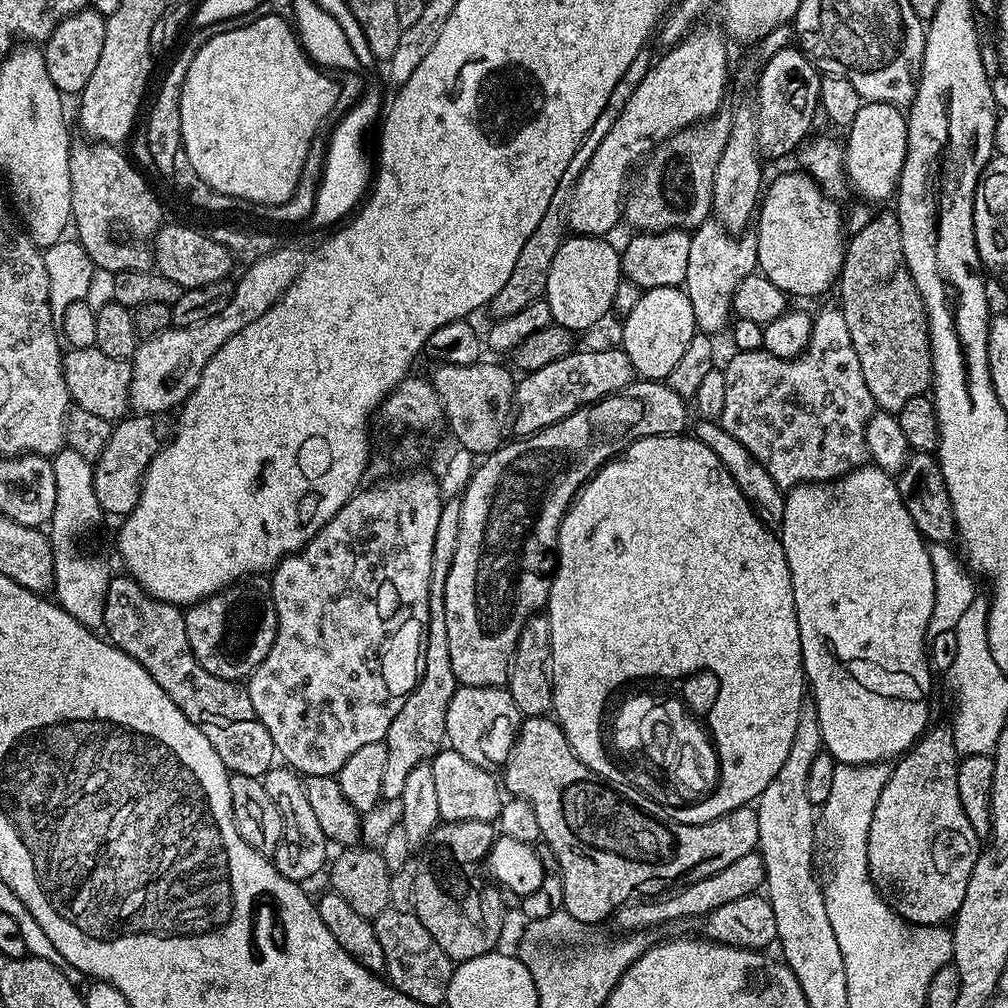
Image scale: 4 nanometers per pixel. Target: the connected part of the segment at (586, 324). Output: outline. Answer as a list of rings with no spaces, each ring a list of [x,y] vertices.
[[[569,235],[558,246],[558,254],[554,254],[554,262],[550,262],[550,274],[544,287],[544,296],[550,306],[553,321],[570,329],[573,334],[580,334],[583,328],[592,328],[604,315],[612,312],[614,290],[618,290],[622,273],[620,270],[619,247],[611,244],[611,239],[602,236]]]

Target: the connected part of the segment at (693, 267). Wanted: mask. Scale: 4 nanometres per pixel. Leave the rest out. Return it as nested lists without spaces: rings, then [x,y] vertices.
[[[709,218],[692,233],[690,262],[686,265],[686,278],[682,285],[694,306],[696,327],[704,334],[717,334],[729,327],[732,311],[732,295],[742,278],[757,271],[756,238],[752,234],[726,234],[724,227]]]

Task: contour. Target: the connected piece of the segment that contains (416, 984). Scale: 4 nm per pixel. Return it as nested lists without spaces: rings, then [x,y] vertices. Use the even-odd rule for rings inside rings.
[[[390,906],[374,917],[378,943],[382,945],[382,954],[386,958],[386,979],[392,987],[406,994],[406,998],[414,998],[414,1002],[422,1002],[426,1006],[443,1005],[454,961],[444,953],[442,946],[438,946],[438,942],[434,942],[434,938],[430,938],[430,930],[418,922],[415,912],[403,912],[396,907]]]

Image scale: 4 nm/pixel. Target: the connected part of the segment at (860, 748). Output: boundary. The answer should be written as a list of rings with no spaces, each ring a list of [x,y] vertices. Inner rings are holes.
[[[865,466],[856,468],[852,472],[848,472],[840,479],[831,481],[827,484],[800,484],[797,488],[787,489],[784,498],[784,517],[778,529],[780,544],[784,548],[786,554],[786,562],[790,566],[790,582],[794,590],[794,610],[798,618],[798,634],[802,642],[802,658],[804,659],[804,679],[806,681],[807,691],[810,693],[810,703],[816,707],[818,714],[818,726],[822,734],[823,751],[828,752],[836,759],[837,764],[878,764],[881,762],[892,762],[904,755],[917,740],[920,739],[922,733],[929,727],[928,721],[928,699],[932,696],[932,679],[934,673],[928,663],[928,623],[930,622],[930,614],[934,612],[934,566],[930,562],[930,554],[928,553],[928,544],[926,543],[920,531],[914,526],[914,518],[910,518],[910,510],[906,510],[906,506],[902,502],[902,494],[898,494],[898,486],[893,477],[885,474],[882,469],[875,466]]]

